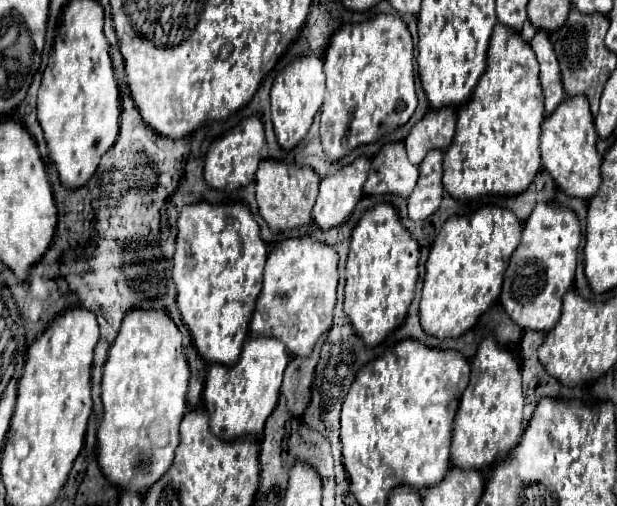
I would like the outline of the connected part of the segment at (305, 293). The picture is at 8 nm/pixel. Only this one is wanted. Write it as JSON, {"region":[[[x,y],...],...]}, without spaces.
{"region":[[[310,236],[288,238],[278,244],[266,262],[264,284],[250,322],[252,336],[270,336],[284,342],[290,356],[306,356],[324,332],[330,330],[338,286],[338,254],[332,246]]]}

